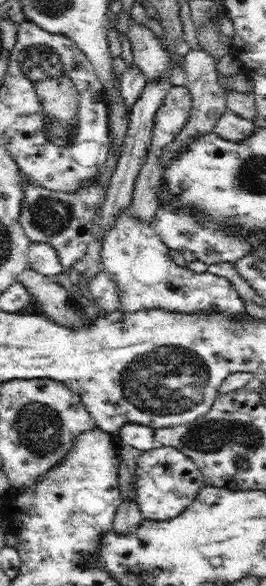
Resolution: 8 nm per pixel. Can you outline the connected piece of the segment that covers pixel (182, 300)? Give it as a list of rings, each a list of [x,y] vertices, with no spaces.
[[[130,207],[121,211],[111,229],[105,231],[100,251],[101,268],[115,281],[120,291],[118,310],[122,312],[143,309],[165,309],[175,313],[228,313],[245,315],[245,304],[233,284],[209,270],[195,273],[188,267],[179,267],[149,223],[130,214]]]

